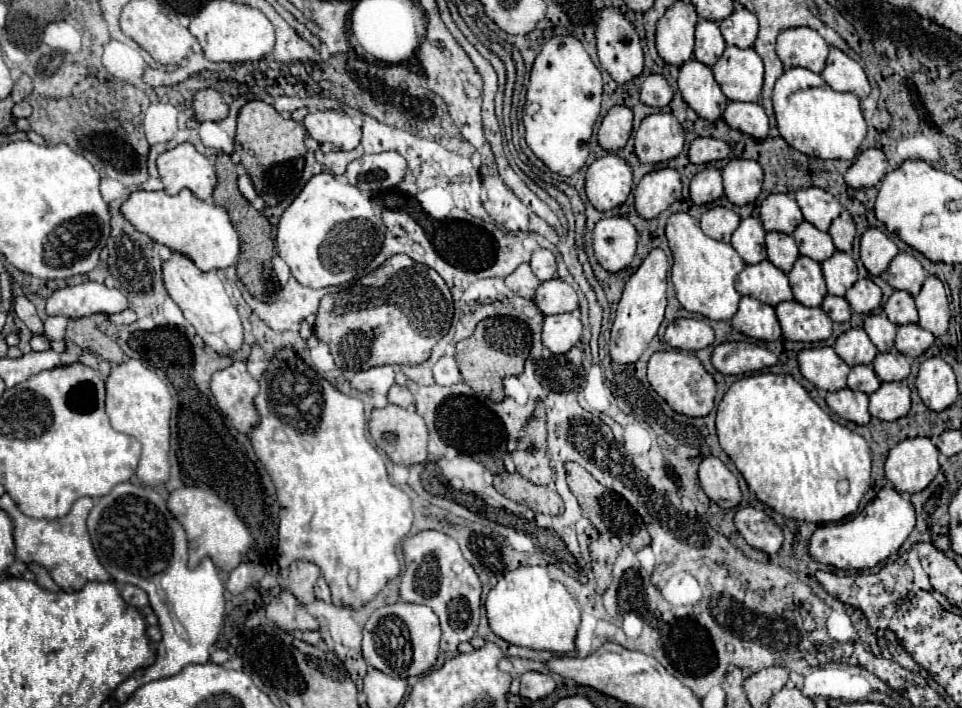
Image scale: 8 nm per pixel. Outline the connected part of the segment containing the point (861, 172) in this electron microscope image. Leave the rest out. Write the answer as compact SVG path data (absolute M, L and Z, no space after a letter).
M869 148L857 156L857 160L851 164L851 168L845 172L845 182L851 188L869 188L877 186L881 178L885 176L889 164L881 150Z

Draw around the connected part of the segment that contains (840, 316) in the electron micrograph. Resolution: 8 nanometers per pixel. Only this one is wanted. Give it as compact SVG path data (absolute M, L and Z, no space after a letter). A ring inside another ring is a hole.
M825 296L821 308L829 314L829 318L833 322L849 322L849 318L851 318L849 302L841 296Z

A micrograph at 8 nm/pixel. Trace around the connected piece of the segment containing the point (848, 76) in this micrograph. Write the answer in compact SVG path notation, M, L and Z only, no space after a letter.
M839 48L829 50L827 66L821 72L821 76L833 90L839 90L839 92L853 92L859 98L865 98L871 92L869 80L865 76L861 64L855 62L853 58L849 58Z

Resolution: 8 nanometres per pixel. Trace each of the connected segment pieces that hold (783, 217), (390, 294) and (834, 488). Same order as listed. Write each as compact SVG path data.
M769 194L761 204L761 222L765 230L793 234L803 222L803 214L793 194Z
M397 254L373 270L369 276L353 282L349 288L331 292L321 298L315 334L329 344L335 364L341 370L369 370L385 364L421 364L429 360L433 346L449 332L453 318L453 298L443 278L425 264L413 262L405 254Z
M785 374L745 376L729 386L717 408L717 436L749 484L749 490L775 512L805 522L839 522L853 514L871 486L871 446L851 428L823 412L807 390Z

